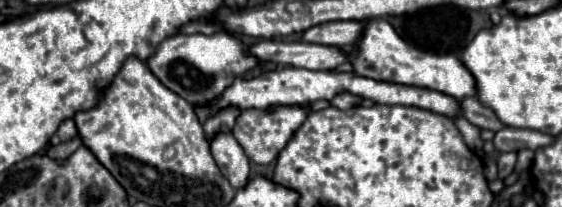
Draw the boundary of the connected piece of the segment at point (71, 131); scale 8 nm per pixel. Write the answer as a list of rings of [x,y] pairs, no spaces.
[[[67,119],[61,123],[59,131],[51,137],[51,145],[57,145],[57,143],[65,143],[65,141],[71,141],[77,137],[77,127],[75,127],[75,121],[73,119]]]

